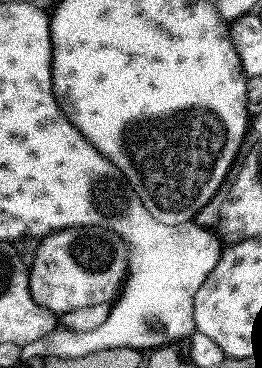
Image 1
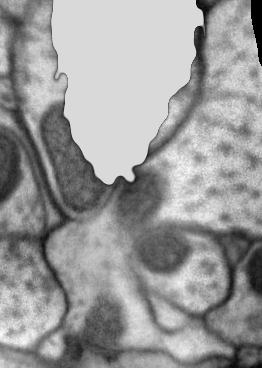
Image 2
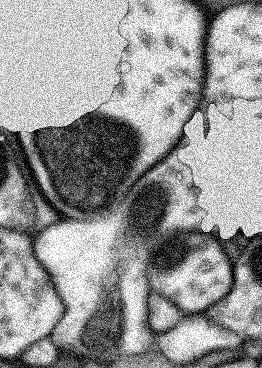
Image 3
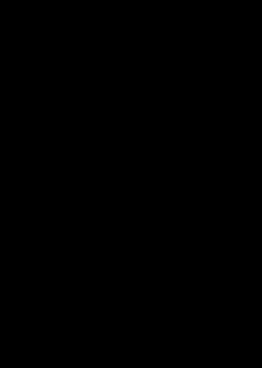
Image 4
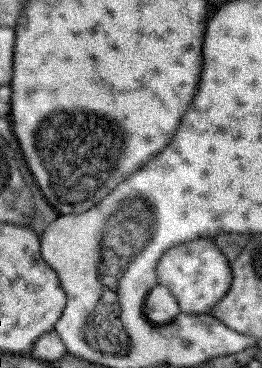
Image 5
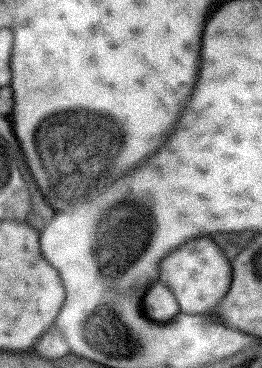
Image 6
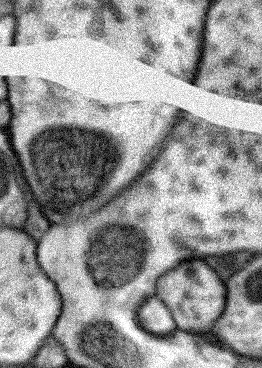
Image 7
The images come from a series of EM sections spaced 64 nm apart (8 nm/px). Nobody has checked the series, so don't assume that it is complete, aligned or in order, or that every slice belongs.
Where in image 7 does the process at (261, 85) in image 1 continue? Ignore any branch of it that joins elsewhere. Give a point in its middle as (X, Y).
(2, 113)

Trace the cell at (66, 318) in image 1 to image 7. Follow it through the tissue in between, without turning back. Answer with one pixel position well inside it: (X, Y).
(155, 317)

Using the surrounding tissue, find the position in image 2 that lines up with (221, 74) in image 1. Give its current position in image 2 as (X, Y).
(37, 72)

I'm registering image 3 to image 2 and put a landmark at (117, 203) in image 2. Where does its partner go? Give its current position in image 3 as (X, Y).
(132, 208)

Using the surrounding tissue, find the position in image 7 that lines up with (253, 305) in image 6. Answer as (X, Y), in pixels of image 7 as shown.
(247, 327)

